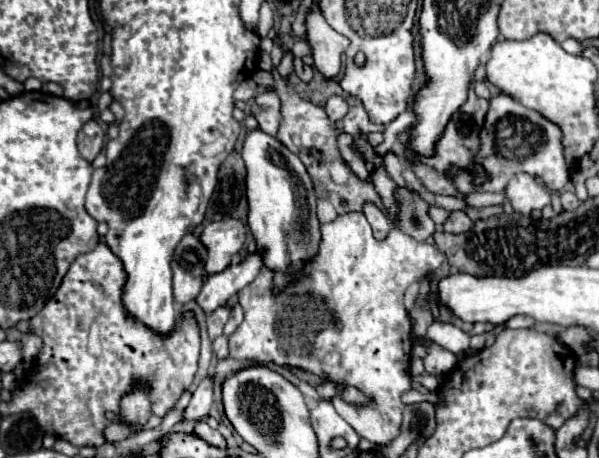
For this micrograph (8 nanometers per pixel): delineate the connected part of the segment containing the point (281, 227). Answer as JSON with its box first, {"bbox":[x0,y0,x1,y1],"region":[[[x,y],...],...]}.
{"bbox":[242,128,320,294],"region":[[[260,128],[248,132],[242,148],[248,186],[248,228],[262,254],[264,266],[274,272],[272,292],[282,294],[290,284],[302,280],[304,268],[318,256],[320,222],[316,216],[316,196],[312,180],[296,154]]]}

